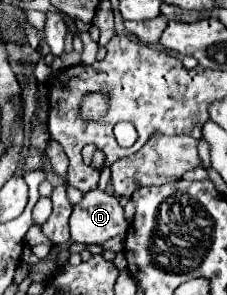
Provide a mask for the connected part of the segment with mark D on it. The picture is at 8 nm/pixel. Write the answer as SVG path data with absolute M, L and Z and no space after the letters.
M99 188L87 192L69 218L71 242L81 244L103 244L109 238L123 236L127 226L119 200Z

